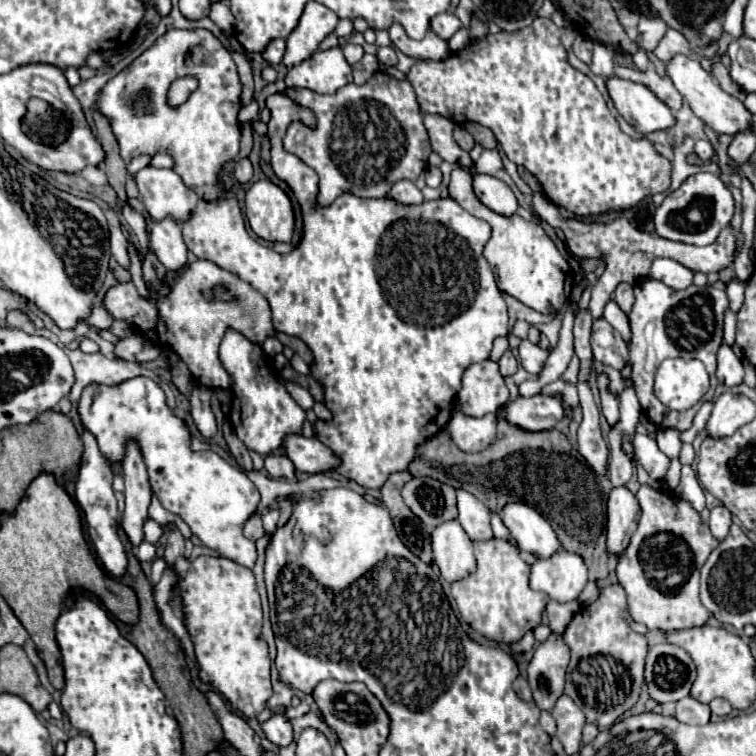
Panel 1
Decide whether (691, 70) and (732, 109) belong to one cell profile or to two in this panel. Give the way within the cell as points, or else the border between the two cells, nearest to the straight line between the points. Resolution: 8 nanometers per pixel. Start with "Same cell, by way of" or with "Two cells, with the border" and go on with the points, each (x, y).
Same cell, by way of (708, 92)

